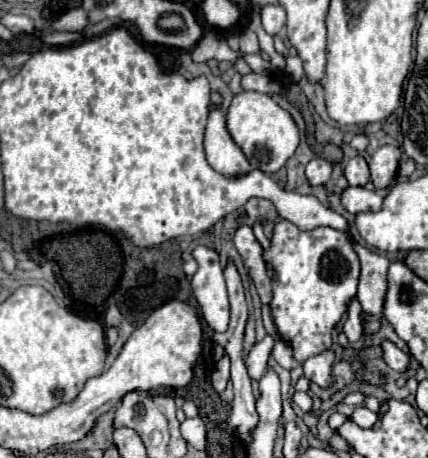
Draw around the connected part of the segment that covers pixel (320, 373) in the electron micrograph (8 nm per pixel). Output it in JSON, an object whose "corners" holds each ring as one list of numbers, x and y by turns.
{"corners":[[327,349,325,353,317,353,317,355,309,357,303,363,303,373,311,383,315,383,323,389,329,389,335,383,333,375,331,375,333,365,335,365,335,351]]}

